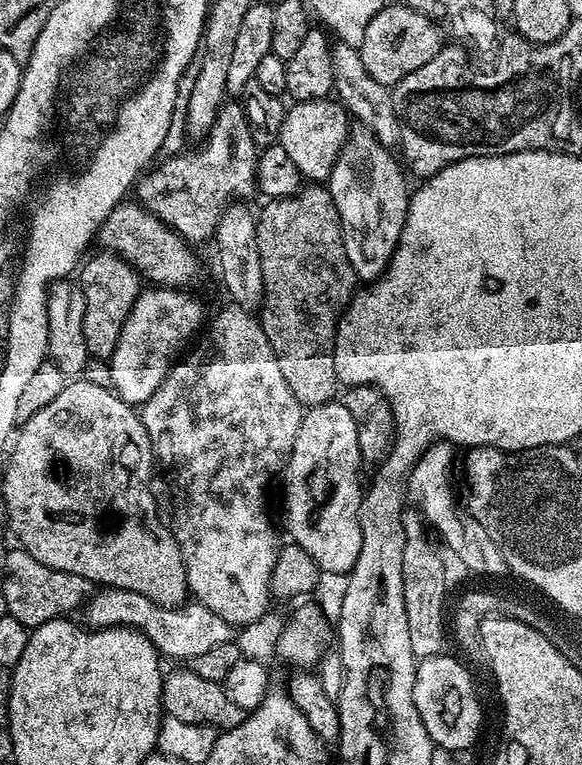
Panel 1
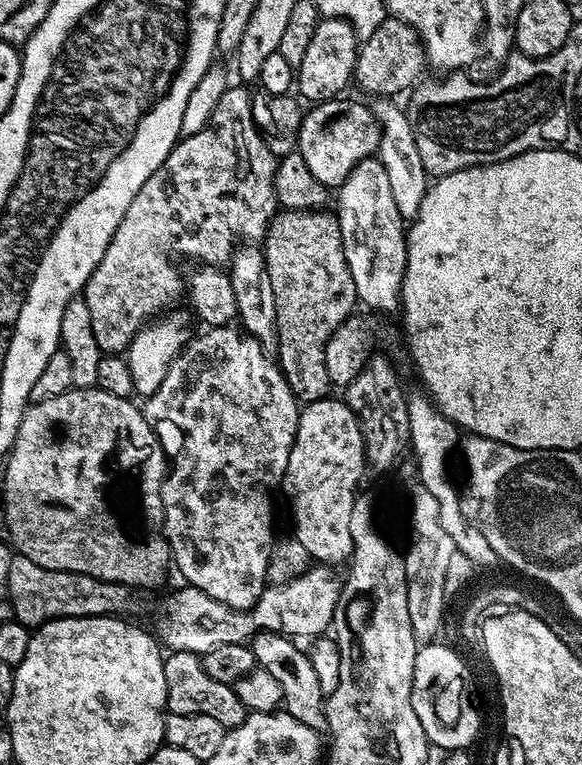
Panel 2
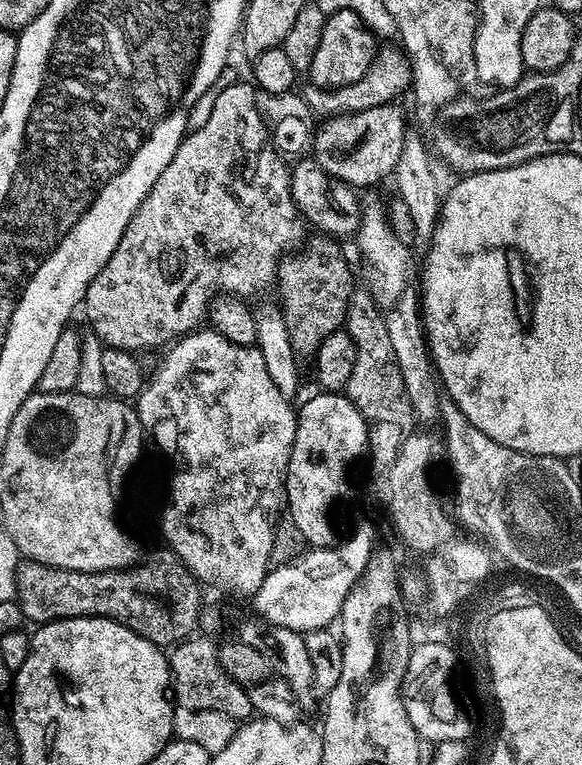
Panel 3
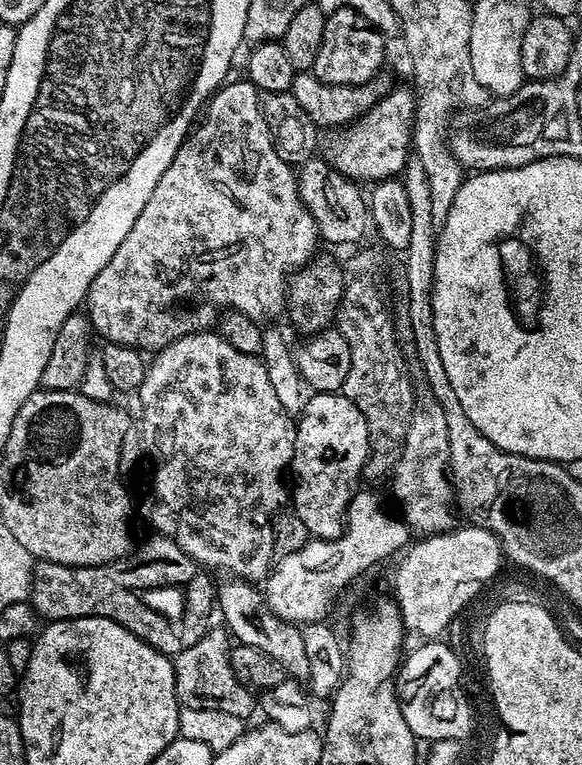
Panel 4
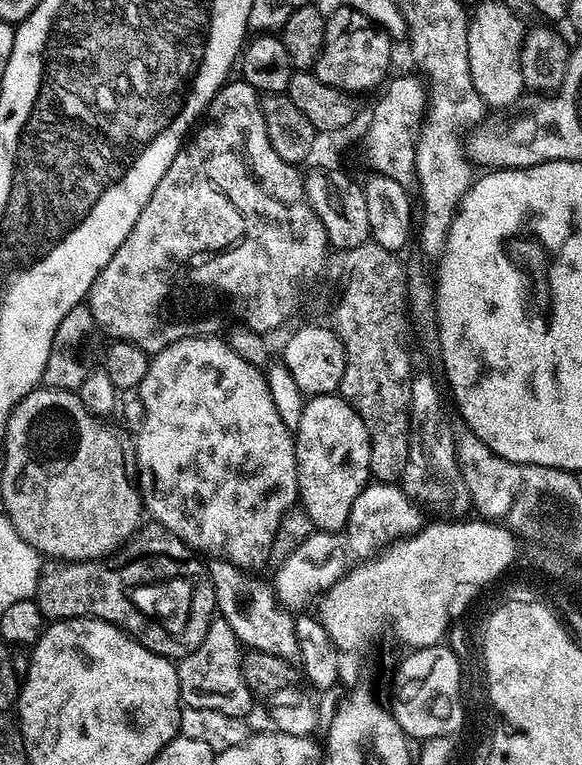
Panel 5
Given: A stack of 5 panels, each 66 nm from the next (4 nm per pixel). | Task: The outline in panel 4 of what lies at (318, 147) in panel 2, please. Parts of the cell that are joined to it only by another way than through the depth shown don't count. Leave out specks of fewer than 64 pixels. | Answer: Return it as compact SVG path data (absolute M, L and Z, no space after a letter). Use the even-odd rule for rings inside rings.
M393 87L365 116L361 116L351 126L329 135L332 137L328 140L328 149L325 152L323 149L323 159L327 160L339 175L341 172L341 177L357 182L379 182L399 177L410 159L412 122L415 115L413 89Z

